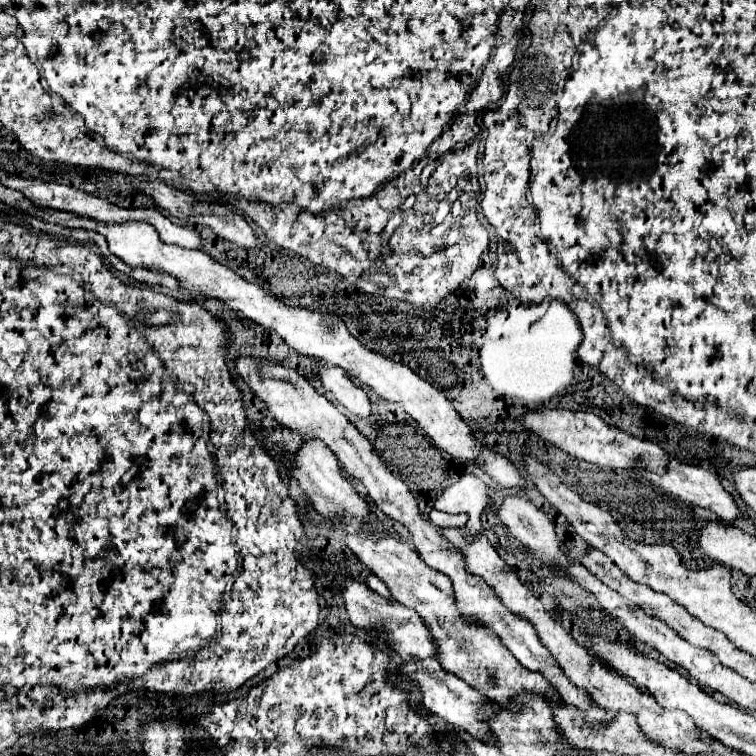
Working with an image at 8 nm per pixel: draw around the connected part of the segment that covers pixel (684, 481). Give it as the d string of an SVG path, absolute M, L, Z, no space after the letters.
M671 459L669 463L669 471L665 475L647 475L649 481L653 481L655 485L659 485L661 489L665 489L667 493L679 497L681 501L689 503L689 505L697 505L703 509L709 509L713 513L717 513L725 523L733 523L739 517L747 517L745 511L741 511L735 503L735 499L723 489L719 477L703 467L691 467L691 465L683 465L677 459Z

